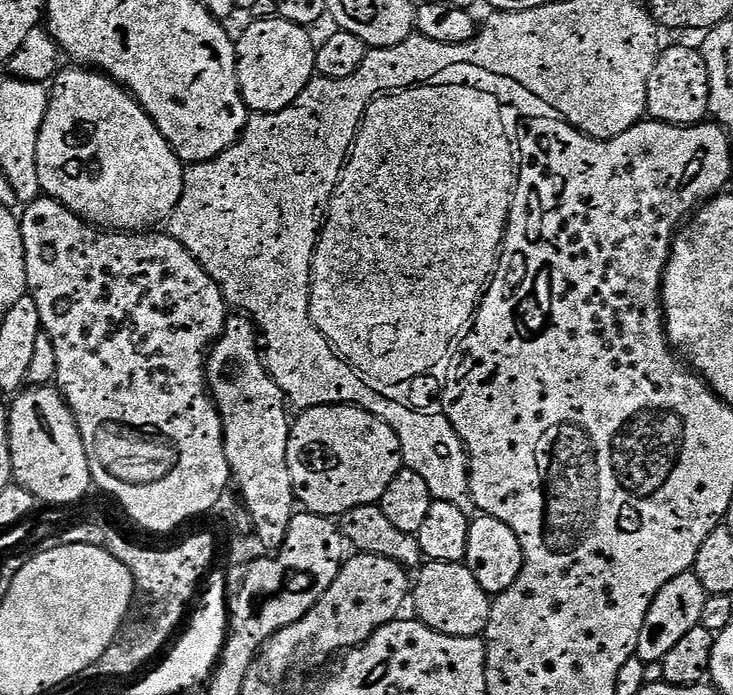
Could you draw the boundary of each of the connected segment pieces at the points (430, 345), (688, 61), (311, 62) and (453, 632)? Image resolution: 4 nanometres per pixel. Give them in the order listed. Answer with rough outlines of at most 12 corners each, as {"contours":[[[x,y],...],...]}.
{"contours":[[[380,100],[308,289],[361,377],[468,324],[512,184],[501,106]],[[692,48],[660,52],[647,115],[691,126],[708,112],[707,67]],[[281,18],[236,46],[252,112],[289,107],[317,75],[317,41]],[[425,563],[410,600],[428,628],[480,636],[489,593],[467,563]]]}

